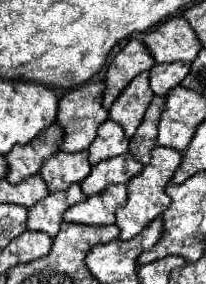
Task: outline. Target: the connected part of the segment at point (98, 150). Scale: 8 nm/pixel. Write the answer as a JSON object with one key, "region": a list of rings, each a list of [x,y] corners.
{"region":[[[106,120],[100,124],[94,142],[88,148],[88,160],[96,166],[102,160],[122,156],[128,152],[128,138],[124,136],[122,128],[114,120]]]}

